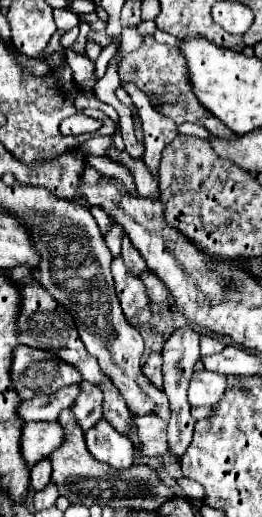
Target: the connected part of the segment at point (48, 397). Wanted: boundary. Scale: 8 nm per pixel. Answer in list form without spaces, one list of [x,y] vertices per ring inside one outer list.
[[[80,382],[64,386],[50,394],[36,394],[36,398],[24,400],[20,404],[20,416],[24,422],[30,420],[56,420],[64,408],[72,408],[80,396]]]

